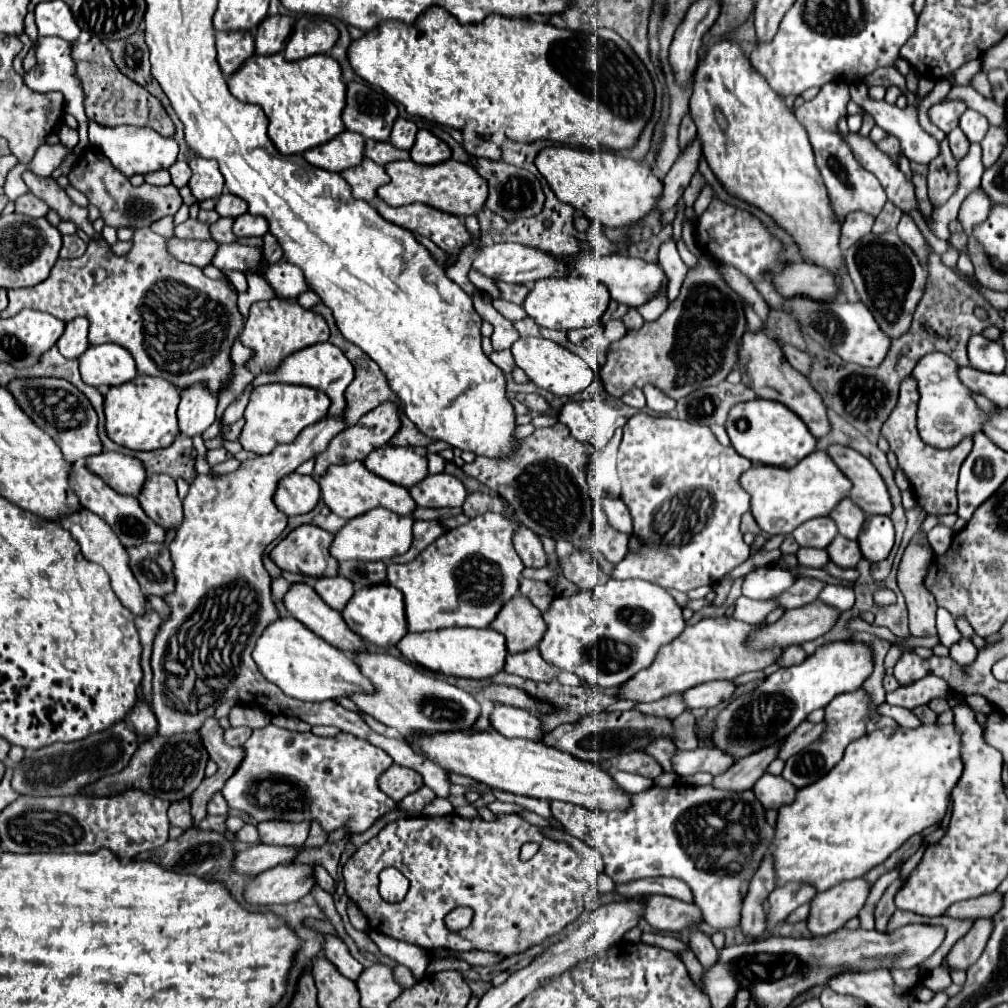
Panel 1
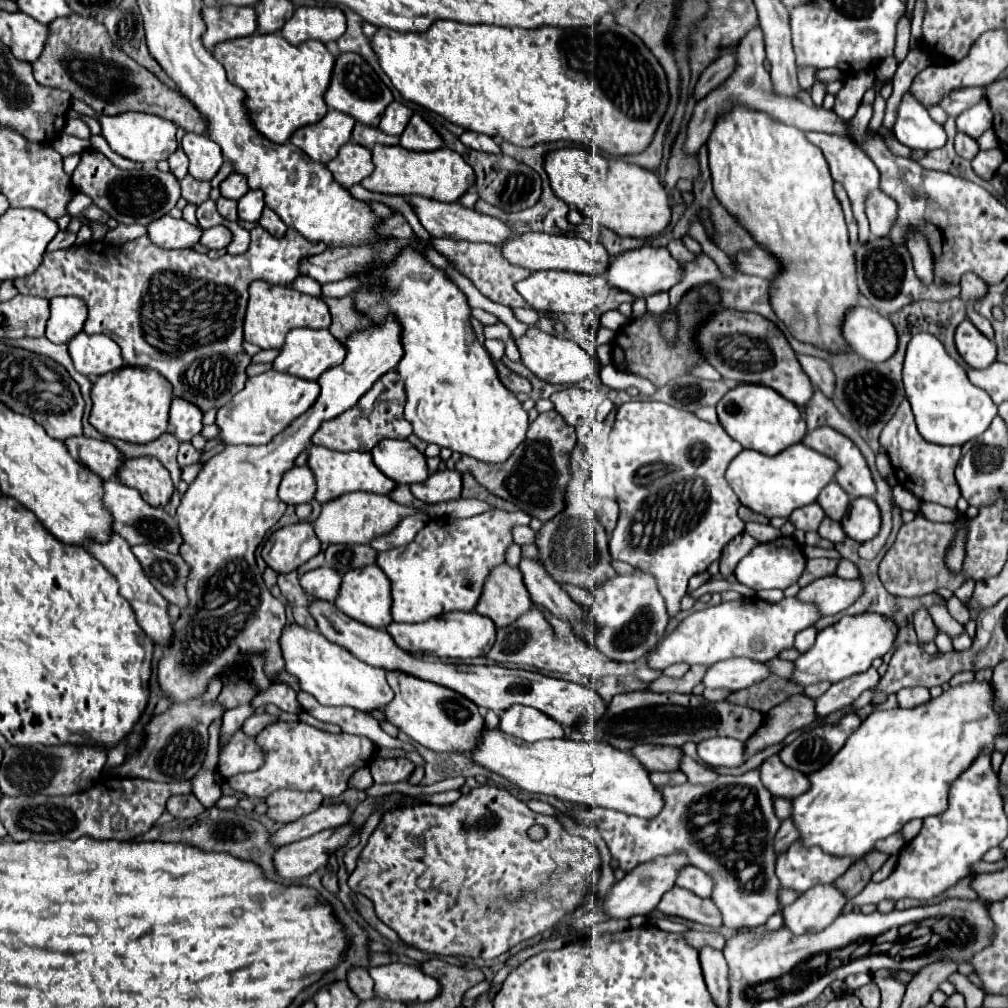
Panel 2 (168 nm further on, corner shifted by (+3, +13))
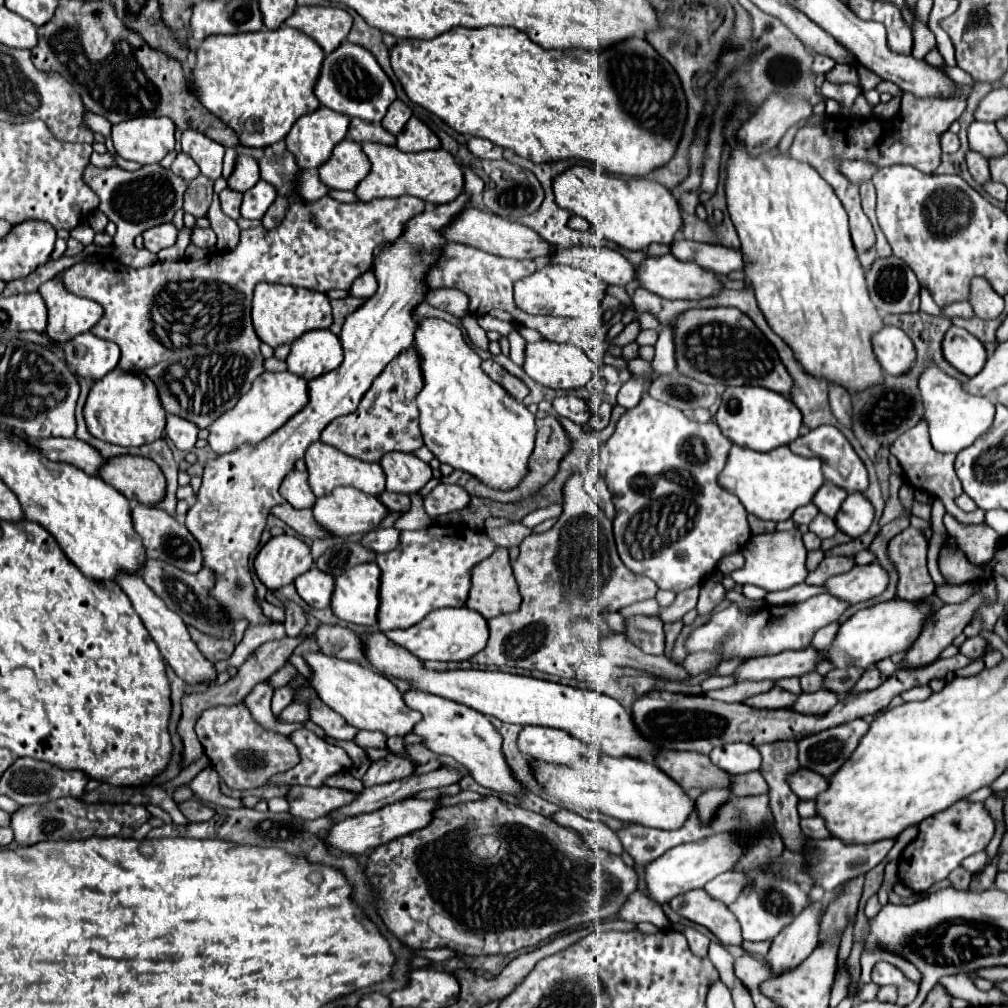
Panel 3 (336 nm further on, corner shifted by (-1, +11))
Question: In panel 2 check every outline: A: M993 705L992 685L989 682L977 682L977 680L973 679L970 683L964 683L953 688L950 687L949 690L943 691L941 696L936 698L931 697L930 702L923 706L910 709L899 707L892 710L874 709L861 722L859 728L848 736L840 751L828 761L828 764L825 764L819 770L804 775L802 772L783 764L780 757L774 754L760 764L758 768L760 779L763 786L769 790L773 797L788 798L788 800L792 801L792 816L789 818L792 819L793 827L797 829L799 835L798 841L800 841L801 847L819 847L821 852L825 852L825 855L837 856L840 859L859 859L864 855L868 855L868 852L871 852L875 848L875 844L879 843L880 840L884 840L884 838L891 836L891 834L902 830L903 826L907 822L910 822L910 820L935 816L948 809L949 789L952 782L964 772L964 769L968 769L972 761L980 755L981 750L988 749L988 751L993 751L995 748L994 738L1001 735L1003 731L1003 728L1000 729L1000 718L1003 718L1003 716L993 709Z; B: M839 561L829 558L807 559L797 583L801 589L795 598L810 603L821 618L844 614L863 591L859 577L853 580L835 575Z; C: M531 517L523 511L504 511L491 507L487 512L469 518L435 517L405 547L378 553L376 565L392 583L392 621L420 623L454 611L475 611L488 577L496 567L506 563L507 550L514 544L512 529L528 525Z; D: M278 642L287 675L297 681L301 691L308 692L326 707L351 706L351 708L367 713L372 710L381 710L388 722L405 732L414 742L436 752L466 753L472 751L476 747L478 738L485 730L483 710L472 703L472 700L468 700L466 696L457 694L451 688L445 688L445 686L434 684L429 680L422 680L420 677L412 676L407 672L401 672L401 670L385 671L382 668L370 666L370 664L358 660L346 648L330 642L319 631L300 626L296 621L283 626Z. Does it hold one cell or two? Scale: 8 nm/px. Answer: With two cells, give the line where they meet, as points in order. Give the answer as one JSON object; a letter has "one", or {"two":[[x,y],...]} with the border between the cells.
{"A":{"two":[[807,775],[808,787],[791,800]]},"B":{"two":[[834,575],[823,575],[801,587]]},"C":"one","D":{"two":[[385,671],[385,678],[393,695],[391,700],[380,709]]}}

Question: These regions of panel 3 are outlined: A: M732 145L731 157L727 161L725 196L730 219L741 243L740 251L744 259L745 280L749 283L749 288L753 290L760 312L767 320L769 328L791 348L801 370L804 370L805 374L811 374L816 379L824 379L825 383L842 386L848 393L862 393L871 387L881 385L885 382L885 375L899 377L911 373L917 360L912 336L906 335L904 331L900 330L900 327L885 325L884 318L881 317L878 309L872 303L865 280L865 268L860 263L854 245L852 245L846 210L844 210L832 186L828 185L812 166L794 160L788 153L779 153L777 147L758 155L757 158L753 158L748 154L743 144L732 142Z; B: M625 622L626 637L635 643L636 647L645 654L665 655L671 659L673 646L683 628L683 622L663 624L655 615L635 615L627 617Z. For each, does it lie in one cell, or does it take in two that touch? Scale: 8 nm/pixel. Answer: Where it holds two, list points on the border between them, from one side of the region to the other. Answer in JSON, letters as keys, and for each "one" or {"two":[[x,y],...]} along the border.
{"A":{"two":[[885,325],[872,337],[871,342],[875,358],[885,374]]},"B":{"two":[[663,624],[664,639],[665,654]]}}

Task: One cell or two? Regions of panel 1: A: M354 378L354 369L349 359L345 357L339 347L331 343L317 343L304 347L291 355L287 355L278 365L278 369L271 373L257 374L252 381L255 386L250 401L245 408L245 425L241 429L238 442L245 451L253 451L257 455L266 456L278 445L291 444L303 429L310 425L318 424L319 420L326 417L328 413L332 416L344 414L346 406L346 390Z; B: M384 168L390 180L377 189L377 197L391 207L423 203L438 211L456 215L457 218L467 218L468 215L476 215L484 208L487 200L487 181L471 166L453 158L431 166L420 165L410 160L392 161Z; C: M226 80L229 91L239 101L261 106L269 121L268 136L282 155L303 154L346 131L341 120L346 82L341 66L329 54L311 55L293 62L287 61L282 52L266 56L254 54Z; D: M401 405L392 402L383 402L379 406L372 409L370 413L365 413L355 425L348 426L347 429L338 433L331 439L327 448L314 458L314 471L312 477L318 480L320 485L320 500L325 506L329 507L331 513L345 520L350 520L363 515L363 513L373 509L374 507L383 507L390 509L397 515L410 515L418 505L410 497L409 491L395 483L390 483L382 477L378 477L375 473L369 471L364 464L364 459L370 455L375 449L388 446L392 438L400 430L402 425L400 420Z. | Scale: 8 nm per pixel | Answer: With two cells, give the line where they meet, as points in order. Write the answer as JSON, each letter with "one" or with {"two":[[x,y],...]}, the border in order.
{"A":{"two":[[255,387],[270,382],[284,382],[314,387],[323,392],[330,401],[330,412]]},"B":"one","C":"one","D":{"two":[[363,461],[356,459],[350,462],[331,464],[318,480]]}}

